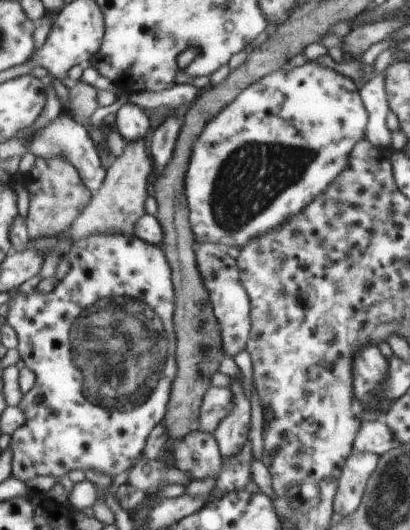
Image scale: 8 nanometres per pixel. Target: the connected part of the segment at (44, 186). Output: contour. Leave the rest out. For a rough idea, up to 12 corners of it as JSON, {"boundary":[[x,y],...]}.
{"boundary":[[62,154],[31,172],[33,240],[59,237],[94,198]]}

